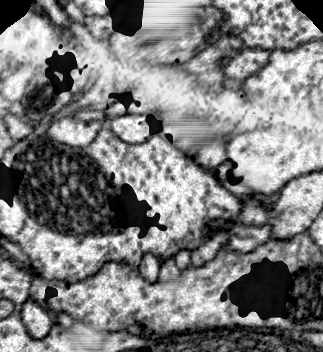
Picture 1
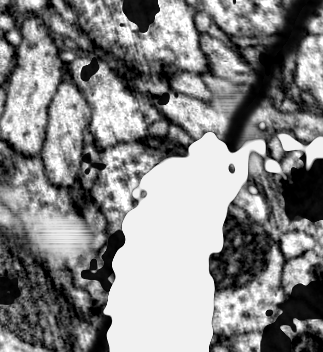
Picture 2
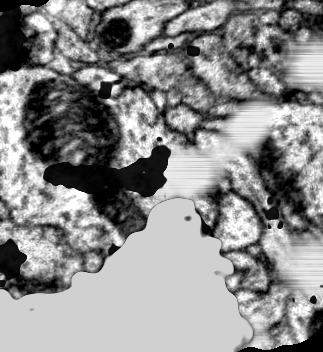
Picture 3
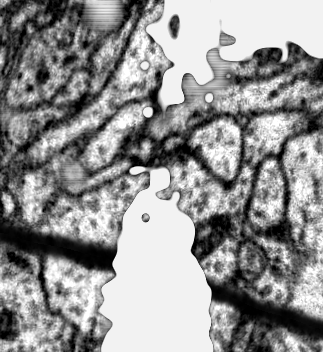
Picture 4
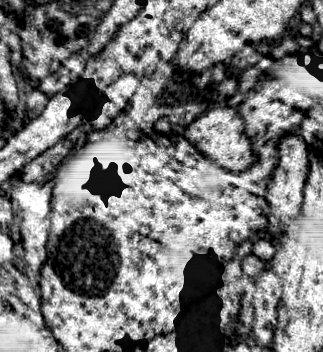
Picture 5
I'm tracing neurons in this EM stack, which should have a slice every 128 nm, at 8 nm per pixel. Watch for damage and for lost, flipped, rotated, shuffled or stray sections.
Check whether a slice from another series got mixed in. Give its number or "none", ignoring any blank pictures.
none

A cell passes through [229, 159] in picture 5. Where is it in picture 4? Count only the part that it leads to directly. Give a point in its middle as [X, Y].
[220, 144]

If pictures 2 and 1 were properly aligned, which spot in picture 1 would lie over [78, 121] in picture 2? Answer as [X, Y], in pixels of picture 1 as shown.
[291, 199]

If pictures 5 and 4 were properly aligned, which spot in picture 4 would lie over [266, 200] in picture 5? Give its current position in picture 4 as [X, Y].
[248, 230]

